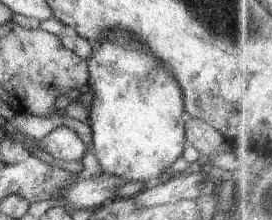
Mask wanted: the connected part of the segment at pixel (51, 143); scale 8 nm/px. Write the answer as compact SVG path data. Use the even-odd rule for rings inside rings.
M63 125L35 141L39 147L59 161L80 161L87 151L87 145L71 128Z

